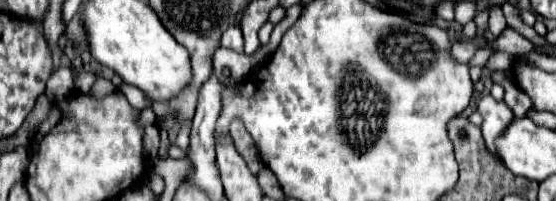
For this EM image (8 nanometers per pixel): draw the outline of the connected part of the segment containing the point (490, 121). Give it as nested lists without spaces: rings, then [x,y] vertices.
[[[485,94],[477,102],[477,112],[483,116],[481,130],[483,130],[485,144],[487,144],[491,154],[497,154],[493,142],[509,126],[509,122],[513,120],[513,112],[511,112],[511,108],[505,102],[497,102],[491,94]]]

